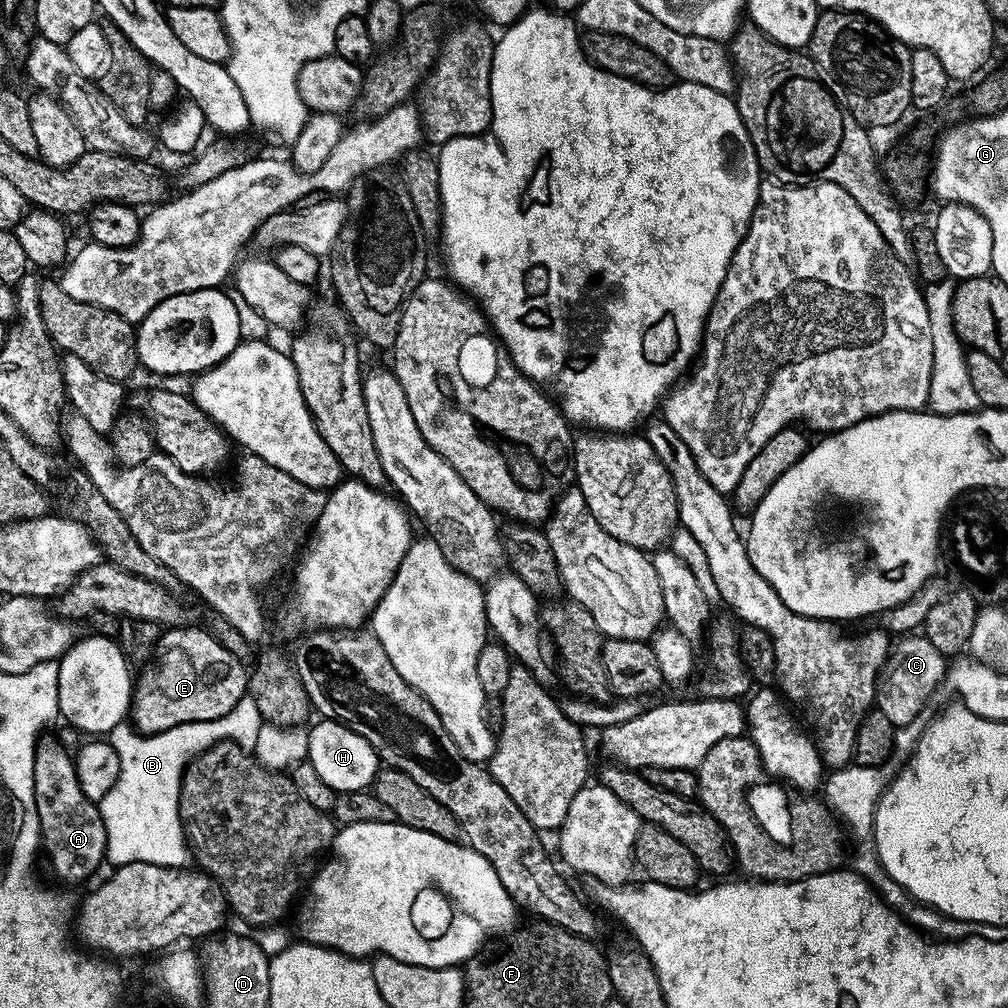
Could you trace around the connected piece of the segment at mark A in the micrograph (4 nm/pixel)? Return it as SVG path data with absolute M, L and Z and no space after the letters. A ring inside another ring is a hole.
M41 735L34 754L34 802L40 819L42 852L48 855L58 879L76 884L86 879L100 863L105 863L106 826L99 803L82 794L75 759L67 756L63 746L48 735Z

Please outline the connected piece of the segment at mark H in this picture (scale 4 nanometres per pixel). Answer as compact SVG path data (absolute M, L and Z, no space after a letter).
M322 718L321 721L311 725L308 731L308 758L314 766L314 772L318 774L318 778L330 786L337 794L363 792L367 791L376 781L376 776L382 766L381 757L373 747L368 737L358 735L354 728L347 726L343 721L334 718Z

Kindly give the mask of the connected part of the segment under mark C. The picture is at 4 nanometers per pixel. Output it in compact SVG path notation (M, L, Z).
M910 634L899 640L898 645L895 643L891 647L883 674L877 683L874 702L877 711L885 714L892 725L904 727L924 712L928 698L943 678L945 681L948 662L922 634Z

